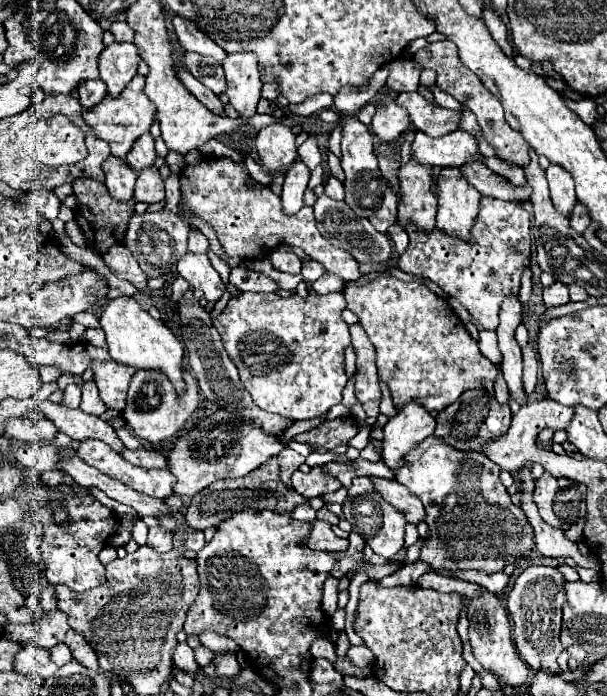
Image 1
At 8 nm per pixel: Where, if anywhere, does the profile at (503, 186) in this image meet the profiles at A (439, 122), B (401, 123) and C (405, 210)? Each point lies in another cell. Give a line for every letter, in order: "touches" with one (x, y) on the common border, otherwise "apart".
A: apart
B: apart
C: apart

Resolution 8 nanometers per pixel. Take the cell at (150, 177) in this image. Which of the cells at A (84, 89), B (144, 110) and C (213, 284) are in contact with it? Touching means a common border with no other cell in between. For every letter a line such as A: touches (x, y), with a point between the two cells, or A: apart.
A: apart
B: apart
C: apart

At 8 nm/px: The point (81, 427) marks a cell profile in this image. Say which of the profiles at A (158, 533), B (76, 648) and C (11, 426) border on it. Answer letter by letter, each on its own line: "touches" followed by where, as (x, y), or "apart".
A: apart
B: apart
C: touches (52, 422)

